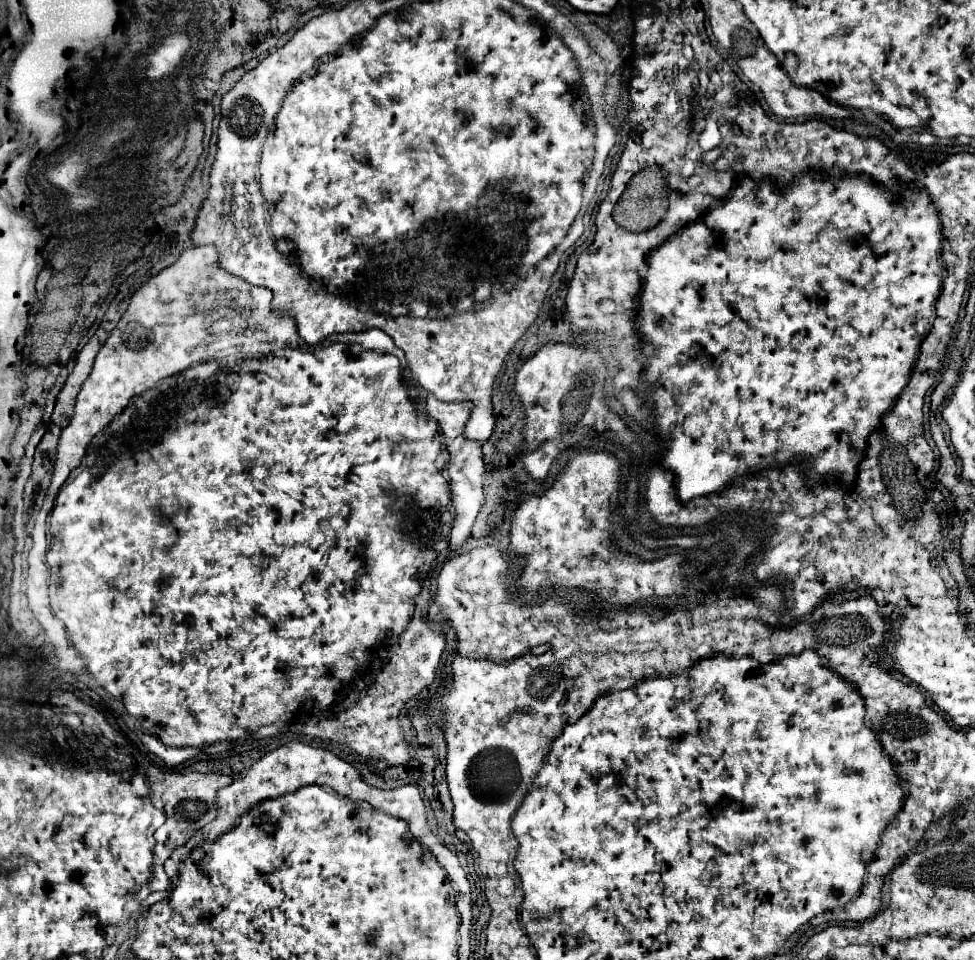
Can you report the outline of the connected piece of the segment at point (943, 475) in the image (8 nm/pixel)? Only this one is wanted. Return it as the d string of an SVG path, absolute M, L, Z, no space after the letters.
M936 437L936 447L940 449L940 469L936 473L938 481L946 487L958 485L958 473L956 473L956 461L948 449L948 443L942 437Z

